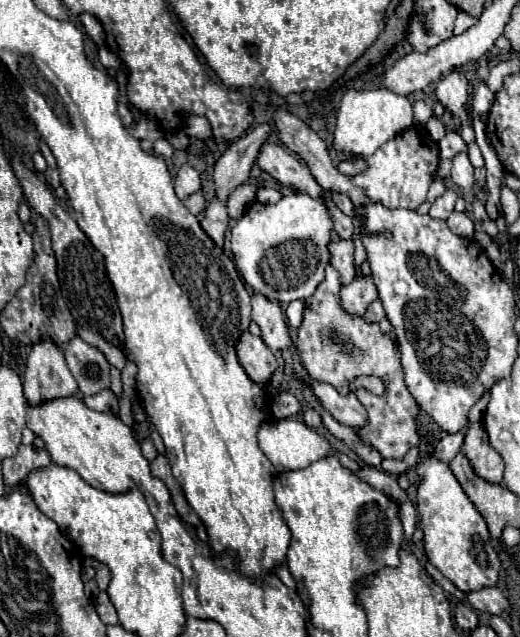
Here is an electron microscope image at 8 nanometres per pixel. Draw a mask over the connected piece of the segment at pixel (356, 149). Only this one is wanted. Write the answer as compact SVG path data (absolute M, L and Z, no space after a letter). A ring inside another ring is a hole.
M349 89L343 95L341 109L337 113L337 123L333 131L333 147L335 151L347 157L369 157L373 155L383 143L407 131L413 125L413 107L407 97L401 97L389 89L377 91L355 91Z

